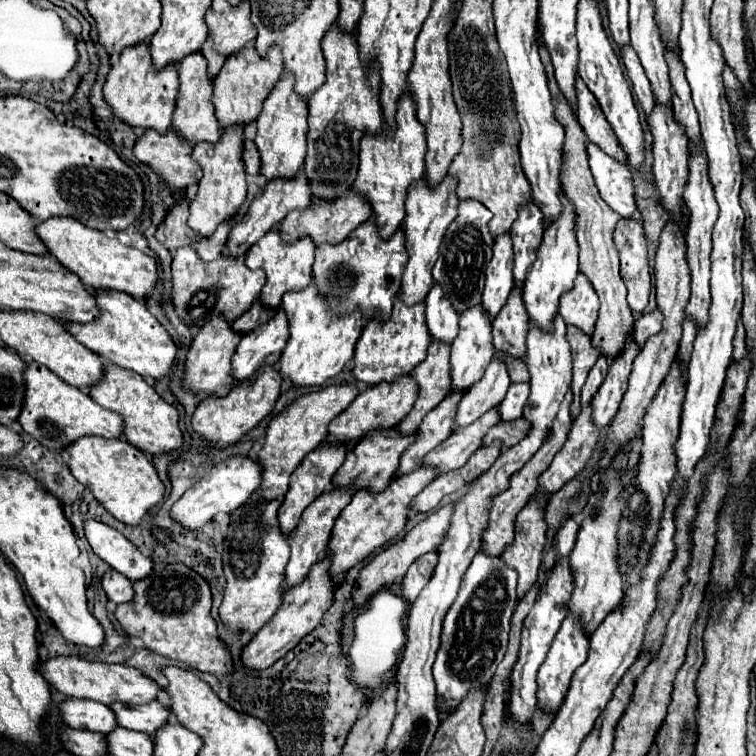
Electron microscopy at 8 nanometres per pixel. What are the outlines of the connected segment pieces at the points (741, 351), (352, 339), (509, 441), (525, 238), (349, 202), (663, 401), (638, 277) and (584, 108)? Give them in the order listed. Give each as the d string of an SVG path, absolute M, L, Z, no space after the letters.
M741 319L737 321L737 333L733 339L733 361L739 361L741 355L745 355L745 329Z
M315 283L303 291L291 291L283 297L281 309L289 317L289 339L281 353L277 371L291 387L319 387L327 379L343 371L345 363L353 357L355 343L363 331L363 317L359 311L337 317L329 313L329 305L323 297L317 297Z
M521 417L515 421L507 421L507 423L497 423L495 427L489 429L489 433L483 437L483 445L489 445L491 441L499 439L503 443L503 447L513 447L517 445L525 435L529 433L529 421L523 421Z
M531 201L529 205L519 209L519 217L511 227L513 251L515 251L515 287L523 287L525 273L529 273L529 265L533 265L533 257L537 253L537 245L541 245L543 237L543 213Z
M347 191L335 203L327 203L327 201L321 201L319 205L311 203L305 211L289 213L289 217L285 217L281 221L281 225L279 225L281 241L283 243L293 243L293 241L309 235L315 245L323 245L323 243L337 245L337 243L345 241L345 237L349 237L349 233L353 229L357 229L357 225L365 223L371 215L373 215L373 211L369 209L369 201L365 197L361 197L361 195L357 195L355 191Z
M679 355L675 357L665 381L661 383L653 403L649 405L645 419L643 419L643 451L641 451L641 463L639 463L639 473L637 473L637 483L647 495L649 503L649 525L645 529L645 541L649 545L655 543L657 527L659 527L659 517L663 511L663 503L669 491L669 483L675 475L675 453L673 453L673 443L679 437L679 417L681 417L681 405L685 397L685 377L679 365Z
M621 219L615 229L615 245L621 259L621 277L627 285L627 301L635 315L639 315L649 301L651 273L647 265L647 241L641 219Z
M579 75L575 81L575 89L577 89L577 119L587 139L591 143L597 143L601 149L605 149L605 153L625 163L625 153L619 147L613 129L607 125L605 115L601 113L601 107L597 105L597 99L593 97L593 93L589 93L589 89L585 89L585 83L581 81Z

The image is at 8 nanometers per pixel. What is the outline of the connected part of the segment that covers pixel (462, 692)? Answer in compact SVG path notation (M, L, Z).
M483 549L473 557L461 589L449 607L443 621L441 645L433 663L433 679L437 685L437 711L447 715L461 705L461 699L471 691L489 685L497 665L507 651L507 635L511 627L511 615L517 603L517 573L509 569L501 555L485 555Z

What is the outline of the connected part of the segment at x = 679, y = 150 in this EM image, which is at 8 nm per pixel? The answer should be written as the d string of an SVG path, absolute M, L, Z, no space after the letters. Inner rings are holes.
M655 101L653 113L647 117L649 129L653 133L653 181L659 189L661 201L665 203L665 207L669 209L671 219L675 219L677 223L681 221L681 205L683 205L683 189L685 189L685 181L687 181L687 161L689 161L689 153L687 153L687 143L689 139L685 137L685 133L681 133L681 127L677 125L677 119L673 117L673 109L665 109L665 105L661 105L659 101Z

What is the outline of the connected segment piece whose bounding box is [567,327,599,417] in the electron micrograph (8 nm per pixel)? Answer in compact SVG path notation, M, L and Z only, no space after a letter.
M577 327L567 329L567 341L569 341L571 353L573 353L573 383L571 383L573 405L571 405L571 413L575 417L577 413L581 413L581 401L579 401L581 387L587 379L587 373L595 365L595 361L599 357L599 351L597 351L597 347L593 347L591 337L585 335L583 331L579 331Z

